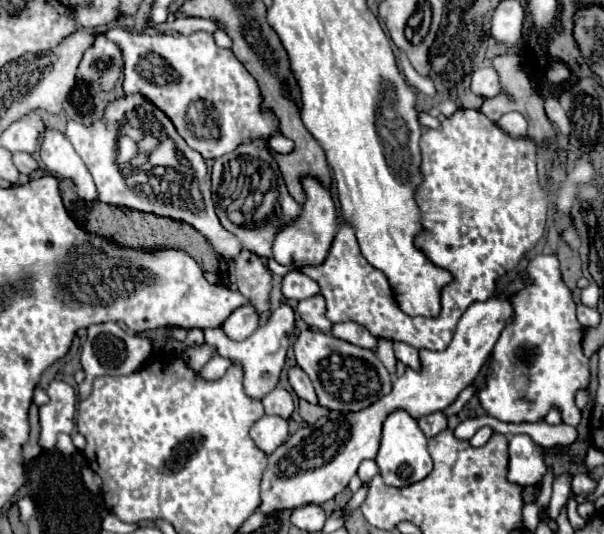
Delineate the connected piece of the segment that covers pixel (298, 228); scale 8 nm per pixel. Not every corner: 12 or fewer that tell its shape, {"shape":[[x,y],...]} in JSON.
{"shape":[[300,179],[302,213],[274,239],[282,265],[324,261],[338,229],[330,191]]}

